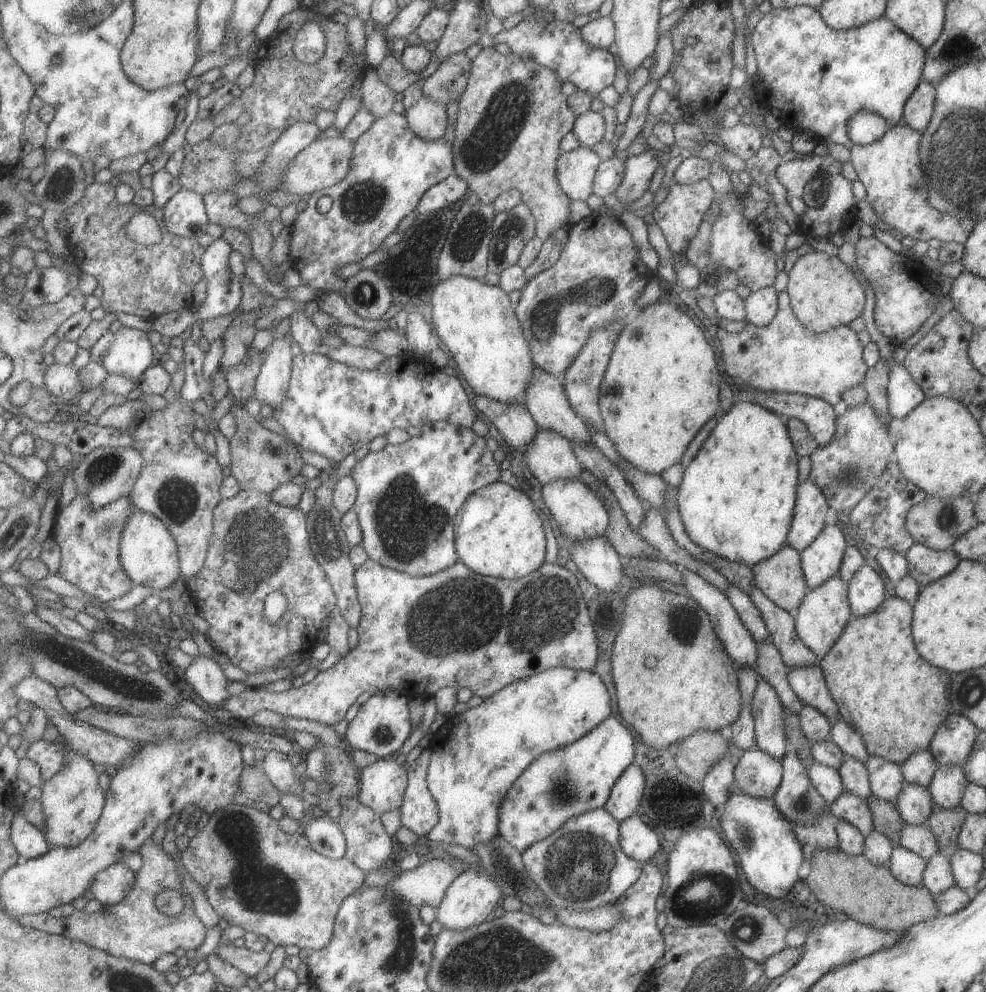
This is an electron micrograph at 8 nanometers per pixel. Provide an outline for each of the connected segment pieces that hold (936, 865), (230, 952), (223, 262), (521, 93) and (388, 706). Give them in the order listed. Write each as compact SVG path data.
M933 853L926 860L927 866L922 874L920 884L936 896L947 890L950 886L955 885L954 876L950 867L950 860L945 858L941 853Z
M219 943L215 952L227 962L239 967L248 976L257 976L271 962L271 952L267 952L267 950L263 949L261 952L255 952L245 946L235 947L232 943L228 945Z
M223 236L213 240L202 256L207 282L207 295L199 309L195 312L199 322L212 318L232 316L241 307L240 278L234 275L229 266L232 256L232 245Z
M493 46L483 47L475 58L470 60L470 73L467 79L467 86L457 100L458 111L456 114L456 121L453 124L454 137L451 142L451 146L454 174L459 178L462 178L468 184L468 192L471 191L473 194L476 194L479 202L483 204L490 204L490 202L503 191L509 189L518 190L520 192L520 200L523 201L523 204L527 205L527 208L529 208L533 215L536 237L541 239L542 242L545 241L553 231L567 223L567 216L569 216L568 206L570 198L567 198L565 193L560 189L555 176L555 169L557 157L561 154L560 140L566 132L572 130L576 116L573 112L571 112L565 95L563 95L560 91L561 84L562 80L555 74L555 72L553 72L550 68L539 64L537 61L523 59L519 55L511 52L505 55L500 54L495 51Z
M389 690L371 695L358 706L358 711L348 722L342 738L353 749L364 750L375 754L377 759L383 759L399 755L400 746L406 741L412 729L407 709L407 698Z

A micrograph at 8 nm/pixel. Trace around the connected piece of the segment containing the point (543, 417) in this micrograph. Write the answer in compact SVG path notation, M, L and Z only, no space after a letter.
M537 366L534 368L529 387L526 390L524 407L529 411L539 429L557 433L573 445L583 444L589 447L592 444L586 424L569 406L560 380Z

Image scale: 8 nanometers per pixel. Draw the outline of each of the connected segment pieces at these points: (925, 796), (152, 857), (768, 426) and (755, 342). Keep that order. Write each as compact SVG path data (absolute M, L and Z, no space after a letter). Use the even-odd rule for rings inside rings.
M905 783L897 795L895 808L899 811L904 824L921 825L925 824L933 805L927 787Z
M149 839L140 850L145 859L144 866L138 872L134 889L116 905L103 906L95 913L77 911L68 917L57 918L49 912L26 914L20 919L21 924L43 930L49 934L63 934L82 943L93 945L116 957L127 957L147 964L155 964L163 955L173 953L177 948L185 951L201 948L207 938L208 926L197 916L193 897L187 895L184 876L180 871L180 862L167 856L159 844ZM166 888L179 891L185 900L181 914L170 917L159 912L155 906L155 896Z
M738 398L737 402L721 416L715 425L715 428L709 433L707 440L702 442L701 448L698 448L698 453L693 457L693 460L684 468L681 484L677 488L676 505L679 511L685 532L688 537L703 550L712 552L714 555L720 556L732 563L741 565L753 566L759 561L768 559L773 556L783 545L786 544L787 533L789 532L793 511L796 501L797 488L797 461L798 456L794 451L791 439L786 429L784 418L771 412L769 409L759 406L751 400Z
M786 291L778 294L778 309L769 324L756 327L747 320L743 322L745 322L744 327L736 333L728 333L719 328L714 329L721 345L721 360L726 370L724 376L739 390L749 387L763 392L799 393L820 398L827 404L835 406L841 400L843 391L860 384L864 379L868 368L862 355L864 346L859 343L856 332L849 329L847 325L830 328L824 333L807 330L793 314Z

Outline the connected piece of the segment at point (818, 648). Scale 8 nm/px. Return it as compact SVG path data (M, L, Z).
M831 577L817 588L807 588L794 616L794 629L799 640L820 660L826 652L829 652L846 624L853 618L855 617L848 605L846 582L840 578Z

